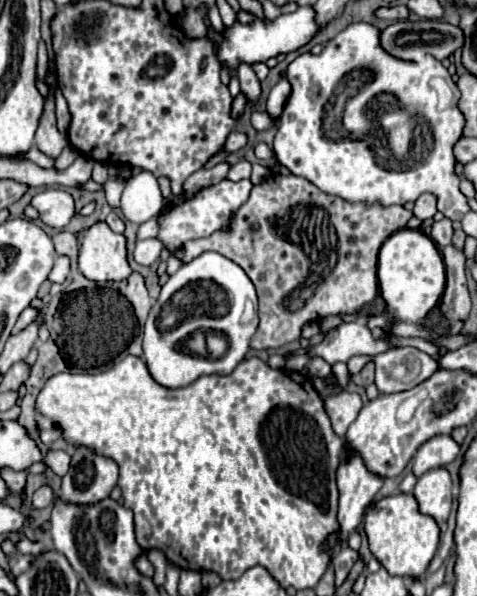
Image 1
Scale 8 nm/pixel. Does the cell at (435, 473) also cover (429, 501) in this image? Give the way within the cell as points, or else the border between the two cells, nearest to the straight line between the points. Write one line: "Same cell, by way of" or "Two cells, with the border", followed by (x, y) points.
Same cell, by way of (428, 487)

